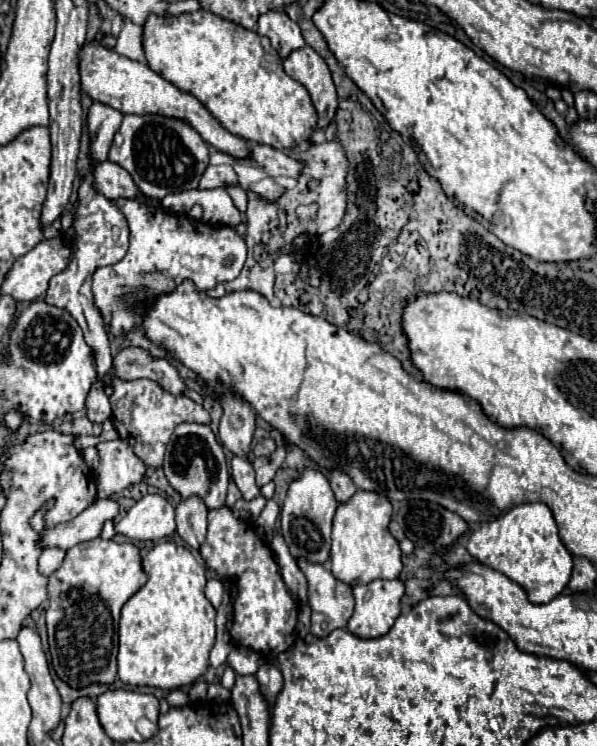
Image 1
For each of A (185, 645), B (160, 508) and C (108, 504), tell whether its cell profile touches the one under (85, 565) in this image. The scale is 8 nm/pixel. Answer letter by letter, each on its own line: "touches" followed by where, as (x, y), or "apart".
A: touches (121, 610)
B: touches (132, 542)
C: touches (83, 542)

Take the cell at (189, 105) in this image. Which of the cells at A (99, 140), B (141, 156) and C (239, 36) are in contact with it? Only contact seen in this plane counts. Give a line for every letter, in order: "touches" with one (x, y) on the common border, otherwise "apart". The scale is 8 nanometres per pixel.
A: touches (110, 106)
B: touches (173, 118)
C: touches (199, 101)

